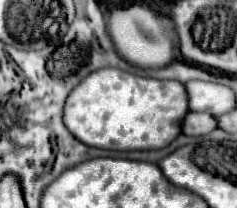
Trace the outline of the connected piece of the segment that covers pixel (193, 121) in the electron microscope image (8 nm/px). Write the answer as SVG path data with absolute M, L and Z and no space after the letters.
M187 113L183 121L183 133L191 137L201 137L217 129L217 119L211 113Z

